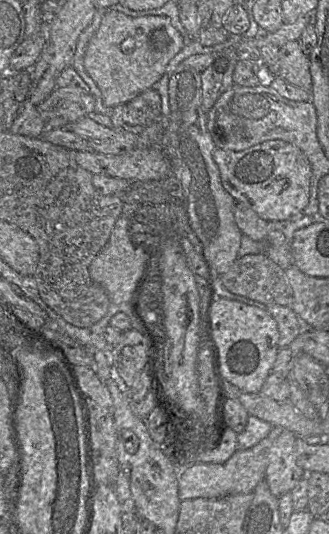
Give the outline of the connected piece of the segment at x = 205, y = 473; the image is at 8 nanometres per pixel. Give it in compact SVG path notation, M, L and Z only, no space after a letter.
M273 428L272 431L265 437L263 438L261 441L259 441L257 444L255 444L254 446L247 448L245 450L237 450L226 462L224 463L194 463L192 465L190 465L179 477L178 480L178 496L179 499L181 501L183 500L187 500L187 499L194 499L194 498L220 498L220 497L224 497L227 495L232 495L232 494L240 494L240 493L249 493L249 492L253 492L254 488L257 486L257 484L265 479L265 471L269 462L269 457L271 454L271 448L274 444L275 438L277 436L277 429L283 429L283 428Z

